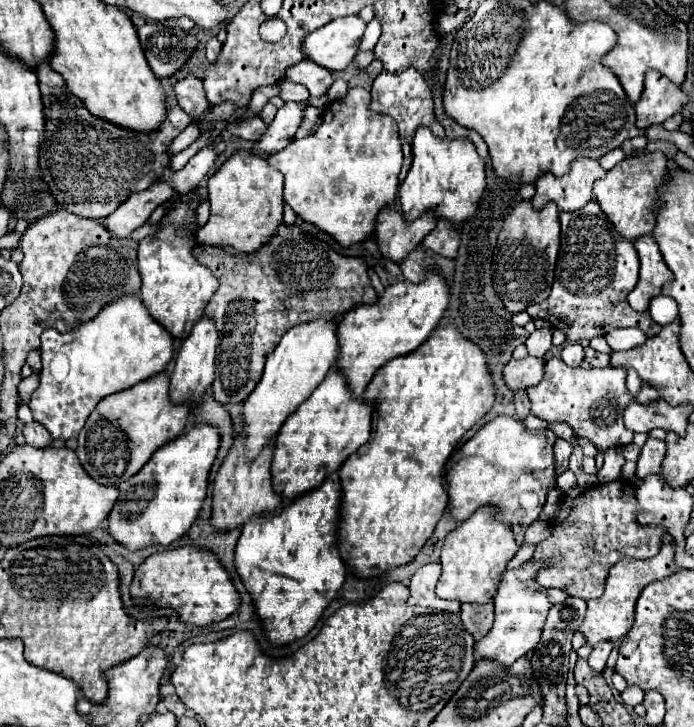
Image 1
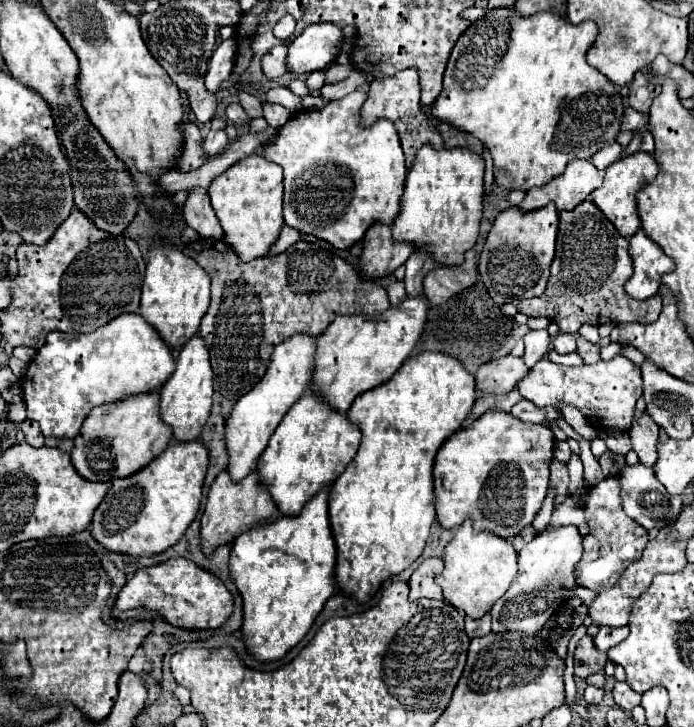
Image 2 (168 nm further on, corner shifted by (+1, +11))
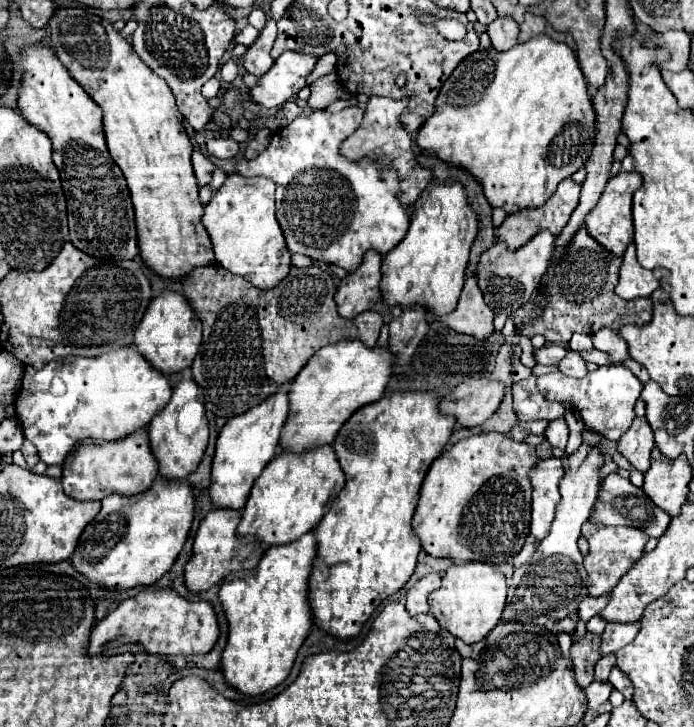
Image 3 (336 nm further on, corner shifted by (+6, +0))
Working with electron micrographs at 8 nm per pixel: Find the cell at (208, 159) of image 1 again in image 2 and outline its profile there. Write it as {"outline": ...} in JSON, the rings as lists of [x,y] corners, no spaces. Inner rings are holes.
{"outline":[[[224,130],[210,132],[210,134],[202,140],[202,150],[204,150],[206,156],[218,156],[226,146],[228,146],[228,136],[224,134]]]}

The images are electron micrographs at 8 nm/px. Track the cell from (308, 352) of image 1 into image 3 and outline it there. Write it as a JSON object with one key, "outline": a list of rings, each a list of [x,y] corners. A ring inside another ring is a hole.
{"outline":[[[289,383],[279,387],[277,395],[271,395],[267,403],[261,403],[247,411],[245,415],[237,415],[223,425],[217,437],[215,457],[213,457],[213,471],[211,471],[211,485],[209,485],[209,497],[211,503],[221,509],[243,509],[253,483],[261,475],[261,471],[267,467],[267,463],[277,453],[279,445],[279,433],[289,413],[287,403],[287,387]]]}

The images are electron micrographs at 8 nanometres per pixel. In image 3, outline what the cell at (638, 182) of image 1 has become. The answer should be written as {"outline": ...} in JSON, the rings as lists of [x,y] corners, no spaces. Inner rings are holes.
{"outline":[[[619,173],[615,177],[609,179],[597,207],[587,215],[585,219],[585,227],[587,233],[599,243],[603,245],[607,251],[611,251],[613,255],[621,257],[627,249],[627,245],[633,241],[633,217],[631,217],[631,199],[635,189],[641,185],[641,177],[637,173]]]}

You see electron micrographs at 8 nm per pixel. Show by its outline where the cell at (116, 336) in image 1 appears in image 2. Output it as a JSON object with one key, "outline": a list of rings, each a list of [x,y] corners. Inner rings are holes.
{"outline":[[[122,312],[90,334],[64,334],[58,330],[50,332],[46,336],[46,344],[38,350],[38,356],[34,356],[22,380],[24,404],[28,408],[28,418],[40,424],[44,436],[74,438],[94,406],[104,404],[106,400],[120,400],[132,392],[162,388],[162,384],[170,378],[170,372],[174,372],[174,356],[166,342],[146,320],[142,320],[138,312]]]}

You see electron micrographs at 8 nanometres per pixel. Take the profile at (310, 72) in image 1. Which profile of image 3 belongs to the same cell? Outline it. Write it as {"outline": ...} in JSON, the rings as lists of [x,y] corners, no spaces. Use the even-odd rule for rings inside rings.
{"outline":[[[269,19],[265,29],[261,31],[261,35],[257,37],[257,41],[243,55],[243,67],[245,67],[247,73],[251,73],[255,77],[263,77],[273,67],[273,59],[271,59],[269,51],[273,47],[275,37],[277,37],[275,21]]]}

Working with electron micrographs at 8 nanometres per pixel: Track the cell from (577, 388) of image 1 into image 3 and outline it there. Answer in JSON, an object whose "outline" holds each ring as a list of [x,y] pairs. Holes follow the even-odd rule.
{"outline":[[[625,365],[597,367],[583,379],[565,377],[559,371],[555,371],[539,377],[537,385],[549,401],[569,401],[571,405],[575,405],[575,409],[585,421],[585,427],[611,441],[619,441],[619,437],[631,427],[631,421],[635,419],[633,405],[643,389],[643,383]]]}

